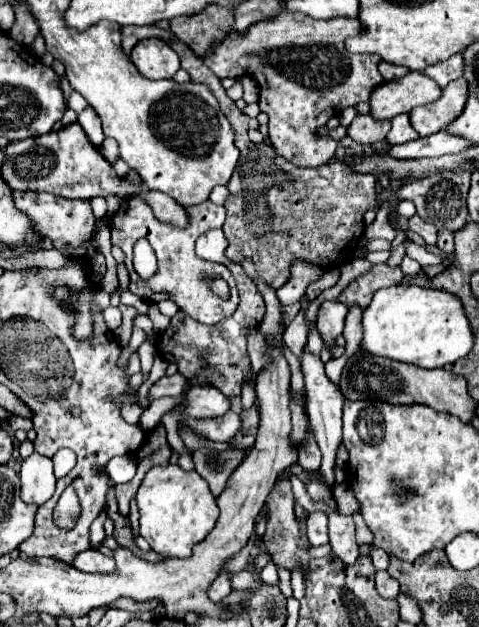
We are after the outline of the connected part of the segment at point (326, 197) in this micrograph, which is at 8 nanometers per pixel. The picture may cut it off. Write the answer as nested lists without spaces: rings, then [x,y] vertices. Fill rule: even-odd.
[[[147,25],[125,27],[123,33],[139,39],[159,37],[169,43],[169,47],[173,47],[181,57],[181,69],[191,75],[191,81],[211,89],[221,111],[233,125],[235,145],[241,151],[241,157],[227,185],[231,195],[225,201],[227,221],[223,225],[223,233],[229,241],[225,255],[231,261],[239,263],[243,257],[251,257],[259,277],[273,289],[279,289],[289,279],[289,267],[295,259],[305,259],[319,267],[333,267],[335,263],[343,263],[353,257],[365,231],[363,213],[375,207],[375,177],[353,173],[349,165],[335,159],[321,165],[321,169],[297,169],[293,163],[277,155],[269,143],[257,145],[249,139],[249,117],[225,95],[219,77],[215,77],[189,45],[179,41],[169,29],[163,31]]]

